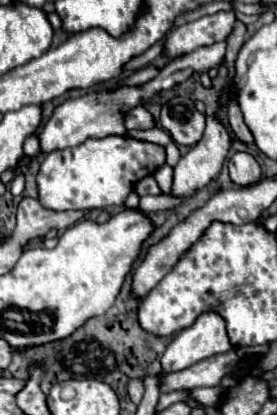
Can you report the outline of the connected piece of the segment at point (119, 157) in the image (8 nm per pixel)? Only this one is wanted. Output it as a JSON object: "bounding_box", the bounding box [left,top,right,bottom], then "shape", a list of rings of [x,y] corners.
{"bounding_box":[36,136,166,210],"shape":[[[106,136],[106,138],[88,138],[86,142],[50,152],[36,176],[38,186],[38,200],[44,208],[50,210],[86,210],[86,208],[98,208],[98,210],[110,210],[114,206],[124,206],[126,196],[130,194],[130,188],[142,180],[144,176],[150,176],[166,162],[166,150],[160,144],[134,140],[128,136]]]}

